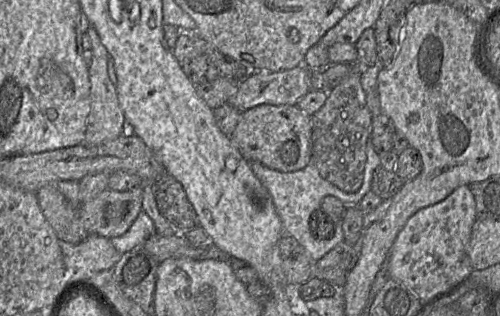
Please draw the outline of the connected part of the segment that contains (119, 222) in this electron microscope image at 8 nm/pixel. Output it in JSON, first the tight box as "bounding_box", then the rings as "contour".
{"bounding_box":[36,184,143,244],"contour":[[[55,184],[45,185],[36,191],[40,208],[59,240],[78,244],[91,234],[108,239],[123,235],[142,211],[143,187],[128,191],[106,189],[88,202],[73,206]]]}

